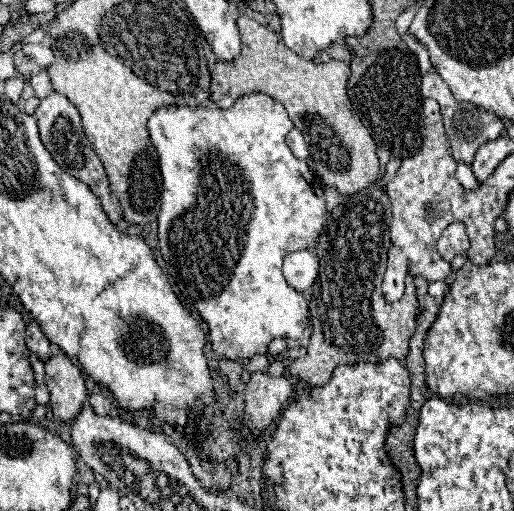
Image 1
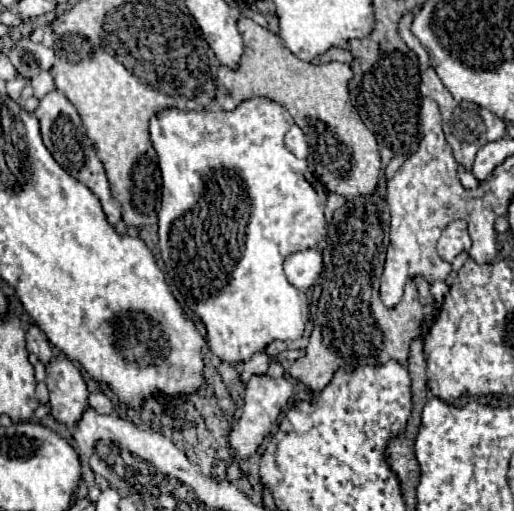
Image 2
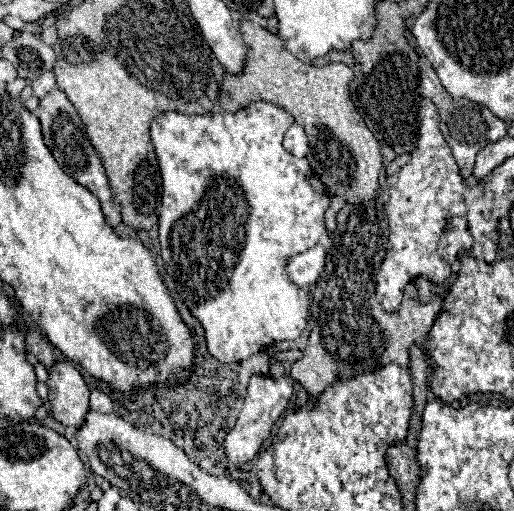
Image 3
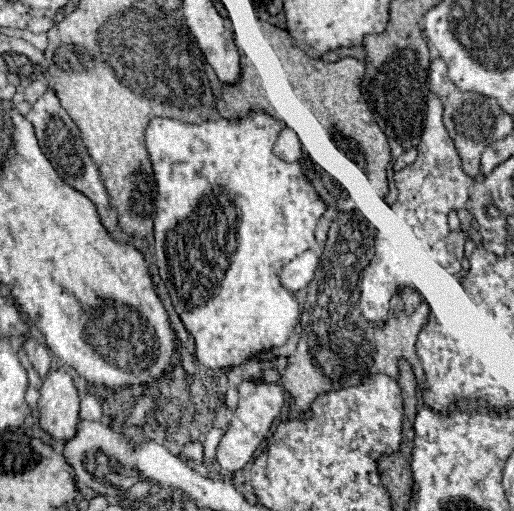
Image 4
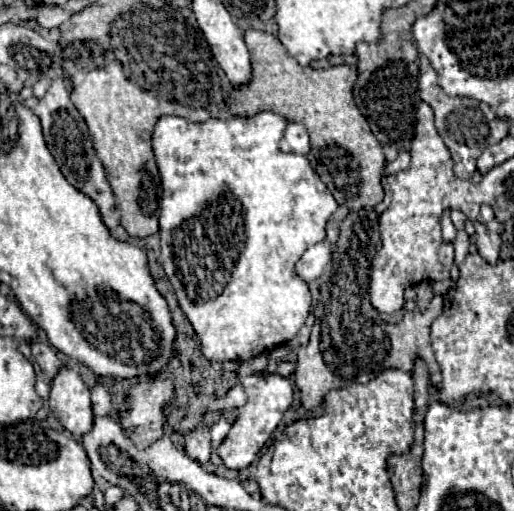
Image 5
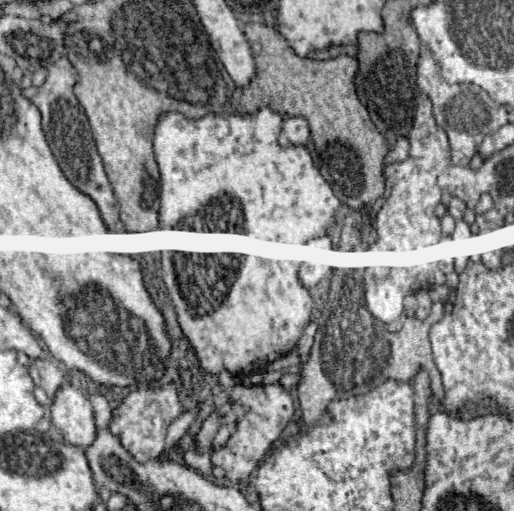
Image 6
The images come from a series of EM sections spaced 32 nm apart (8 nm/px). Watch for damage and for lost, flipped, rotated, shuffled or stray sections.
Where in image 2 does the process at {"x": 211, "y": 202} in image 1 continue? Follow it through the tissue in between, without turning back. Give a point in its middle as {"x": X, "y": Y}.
{"x": 235, "y": 201}

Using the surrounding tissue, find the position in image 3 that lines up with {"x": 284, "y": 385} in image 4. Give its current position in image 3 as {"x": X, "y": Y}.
{"x": 294, "y": 379}

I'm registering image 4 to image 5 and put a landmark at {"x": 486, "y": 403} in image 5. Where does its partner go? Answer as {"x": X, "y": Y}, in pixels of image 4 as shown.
{"x": 475, "y": 410}

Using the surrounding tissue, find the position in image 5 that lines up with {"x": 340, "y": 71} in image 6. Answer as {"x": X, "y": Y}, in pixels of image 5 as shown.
{"x": 340, "y": 82}

